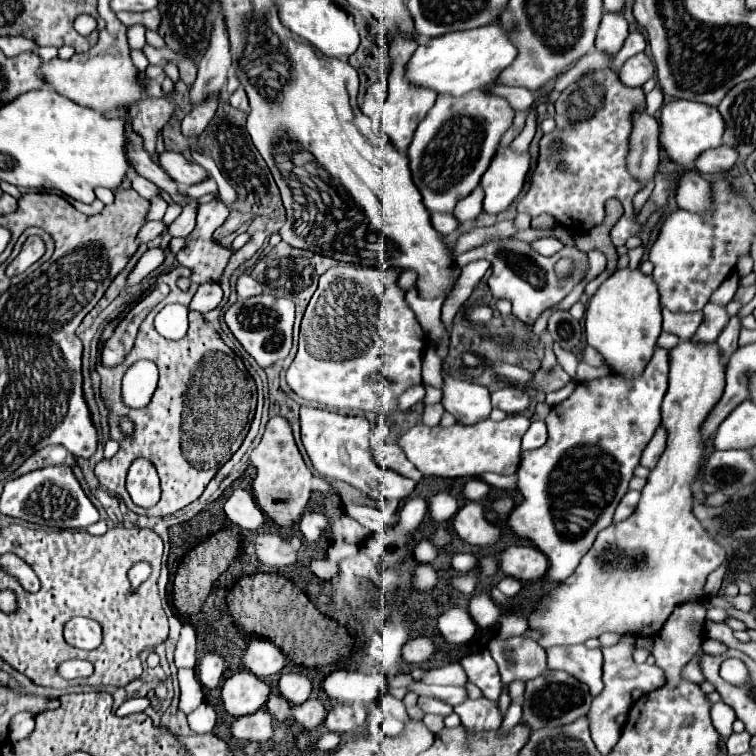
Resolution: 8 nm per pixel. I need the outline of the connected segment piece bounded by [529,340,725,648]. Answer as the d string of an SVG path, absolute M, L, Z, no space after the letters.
M681 340L669 352L669 366L669 390L661 406L661 426L667 432L667 448L659 458L659 464L649 474L637 510L627 520L601 530L593 548L581 558L577 570L549 594L545 594L539 600L537 608L531 612L529 628L541 632L541 638L537 642L543 648L583 644L585 640L599 638L605 632L615 632L621 636L651 636L651 632L653 635L659 634L677 604L685 604L689 600L699 600L705 596L703 586L707 576L725 560L723 546L709 536L709 532L693 514L691 490L699 474L701 458L705 454L701 424L725 390L725 358L717 342L699 344L693 340Z

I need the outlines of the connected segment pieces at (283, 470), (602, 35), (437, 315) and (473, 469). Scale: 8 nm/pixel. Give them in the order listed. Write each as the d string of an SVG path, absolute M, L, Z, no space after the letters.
M273 416L263 432L263 438L259 446L251 452L251 462L257 468L257 476L253 480L253 494L259 502L259 508L279 526L291 528L295 520L301 518L307 500L313 490L319 490L323 494L337 494L329 482L319 480L317 476L311 474L311 470L305 466L303 456L293 440L291 426L285 418Z
M605 12L595 40L595 48L603 52L619 52L629 34L629 24L621 12Z
M415 288L405 292L405 302L409 308L415 312L423 332L431 340L441 340L443 338L443 324L441 324L441 306L443 298L433 298L433 300L423 300Z
M525 414L507 416L501 422L483 420L475 426L415 426L401 436L401 448L407 454L409 462L415 464L425 476L441 478L459 478L459 476L479 476L483 472L495 474L515 474L521 460L521 436L529 428L529 418Z

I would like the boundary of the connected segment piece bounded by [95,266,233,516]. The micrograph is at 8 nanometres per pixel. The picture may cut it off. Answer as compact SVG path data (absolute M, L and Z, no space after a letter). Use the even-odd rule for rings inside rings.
M177 266L173 272L161 274L157 278L157 280L163 280L165 284L169 284L171 294L147 314L147 318L143 320L143 324L139 328L135 346L127 354L127 358L121 364L111 366L111 368L103 366L103 364L97 366L97 372L101 374L101 394L107 400L107 404L111 406L111 438L119 440L121 448L113 458L103 458L95 466L95 476L97 476L101 488L121 496L123 502L129 506L129 510L145 514L145 516L169 516L169 514L175 514L177 510L185 508L187 504L191 504L193 500L197 500L203 494L205 486L209 484L209 480L219 470L219 466L215 466L213 462L187 462L187 458L183 458L183 414L187 414L187 410L183 410L183 394L187 394L187 386L183 382L183 370L189 368L187 372L191 372L191 378L195 378L195 370L199 370L199 362L203 362L203 358L207 358L207 354L233 354L233 350L203 320L203 316L193 314L193 310L189 312L189 332L181 340L167 340L153 326L155 314L163 306L167 306L171 302L179 302L179 304L189 304L191 302L195 290L197 290L197 284L191 284L187 292L181 292L177 288L177 280L181 276L191 276L191 270L187 270L185 266ZM143 358L153 360L157 364L157 368L159 368L159 386L155 390L155 394L153 394L151 402L145 408L133 410L133 408L129 408L129 406L125 406L121 402L121 378L123 378L125 370L133 362L143 360ZM123 416L129 418L135 424L135 430L133 430L131 436L123 436L123 432L119 428L119 420ZM135 458L147 458L149 462L153 462L155 468L157 468L157 474L161 478L161 500L153 508L135 506L131 502L127 490L125 490L125 476L127 476L127 470L129 470L129 466L131 466L131 462Z

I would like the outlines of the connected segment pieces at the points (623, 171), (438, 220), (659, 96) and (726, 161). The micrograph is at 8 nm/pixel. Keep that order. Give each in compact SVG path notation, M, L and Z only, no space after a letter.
M595 72L581 78L581 82L575 82L575 86L569 86L561 92L559 100L555 102L555 120L557 128L551 134L545 134L541 138L541 150L539 150L539 162L535 168L535 174L531 178L527 194L517 202L519 212L527 212L531 216L539 214L551 214L557 218L561 226L569 226L575 232L587 232L595 226L599 226L605 218L605 204L609 198L617 198L625 212L619 218L619 222L611 230L611 240L615 246L625 246L627 238L639 234L645 226L637 224L635 220L635 208L633 208L633 196L641 190L641 182L633 178L627 170L627 152L629 152L629 134L633 130L633 114L639 110L645 110L645 92L641 88L627 88L621 84L619 76L615 72Z
M431 214L431 222L433 222L433 228L443 236L451 234L459 226L453 214Z
M659 86L655 87L651 92L646 93L646 111L655 117L663 105L664 96Z
M719 146L719 148L713 148L713 150L703 152L703 154L697 158L695 166L697 166L699 172L723 174L725 170L729 172L729 170L735 166L737 158L739 158L739 154L737 154L735 148L731 148L731 146Z

